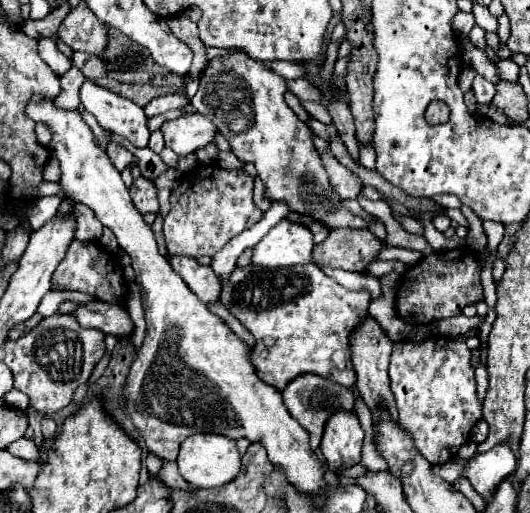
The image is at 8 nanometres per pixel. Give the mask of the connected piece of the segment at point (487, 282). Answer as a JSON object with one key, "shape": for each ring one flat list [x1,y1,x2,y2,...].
{"shape":[[488,265,486,269,482,269,482,287,484,287,484,301,488,303,488,307,494,307,496,303,496,283,492,279,492,267]]}

